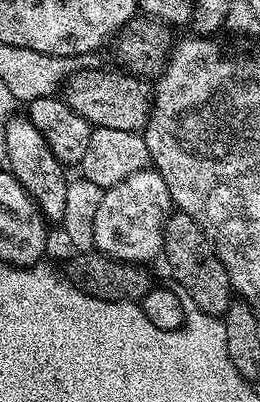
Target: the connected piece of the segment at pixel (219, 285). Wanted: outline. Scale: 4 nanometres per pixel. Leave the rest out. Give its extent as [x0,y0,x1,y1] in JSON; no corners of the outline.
[162,210,233,317]

